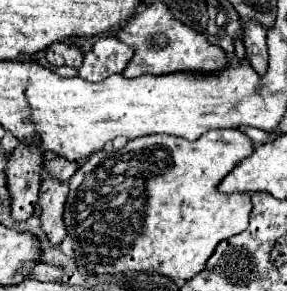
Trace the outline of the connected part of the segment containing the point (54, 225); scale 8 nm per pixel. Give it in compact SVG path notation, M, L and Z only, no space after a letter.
M45 174L39 190L39 208L41 208L43 230L53 246L59 246L67 236L65 222L63 222L67 194L69 194L67 182L59 182L55 176Z

